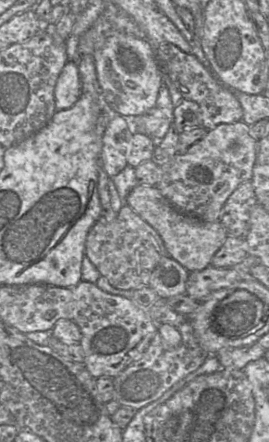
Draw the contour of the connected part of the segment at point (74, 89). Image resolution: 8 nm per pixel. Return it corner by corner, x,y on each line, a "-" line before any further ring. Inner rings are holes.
67,62
62,69
54,89
56,111
71,108
80,98
82,84
78,62

